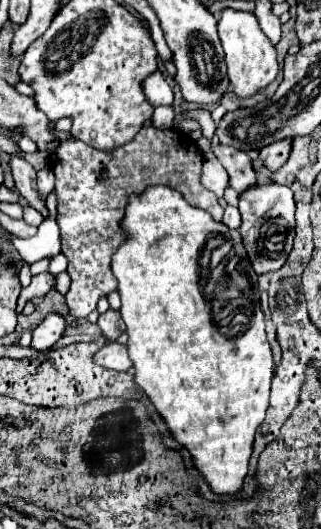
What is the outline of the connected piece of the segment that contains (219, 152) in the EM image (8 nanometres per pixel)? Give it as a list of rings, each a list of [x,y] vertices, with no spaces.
[[[215,147],[215,157],[221,161],[221,165],[227,169],[229,173],[229,185],[241,195],[243,191],[251,189],[257,185],[257,177],[255,177],[255,171],[251,167],[251,159],[233,149],[233,147]]]

